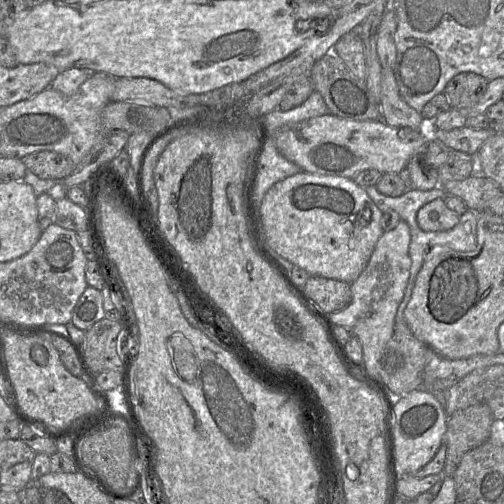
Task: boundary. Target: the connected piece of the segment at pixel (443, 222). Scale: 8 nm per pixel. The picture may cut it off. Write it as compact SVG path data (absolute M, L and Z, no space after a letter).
M443 198L425 204L417 213L418 225L424 231L450 230L458 224L459 219L460 216L446 206Z

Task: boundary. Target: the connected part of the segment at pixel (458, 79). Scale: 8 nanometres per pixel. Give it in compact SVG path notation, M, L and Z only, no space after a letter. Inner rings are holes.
M464 72L454 76L446 85L444 93L452 108L466 109L481 99L489 81L473 72Z

